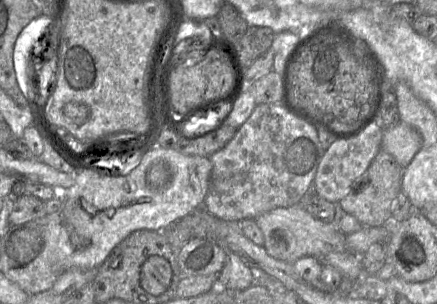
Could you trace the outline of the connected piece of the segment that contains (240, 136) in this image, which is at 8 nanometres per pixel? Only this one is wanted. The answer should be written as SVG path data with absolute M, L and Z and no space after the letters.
M287 104L256 105L249 118L236 130L225 147L209 157L212 170L208 192L202 205L204 209L219 219L240 222L244 219L255 219L275 208L298 204L312 189L312 182L325 152L320 144L317 128L315 122Z

